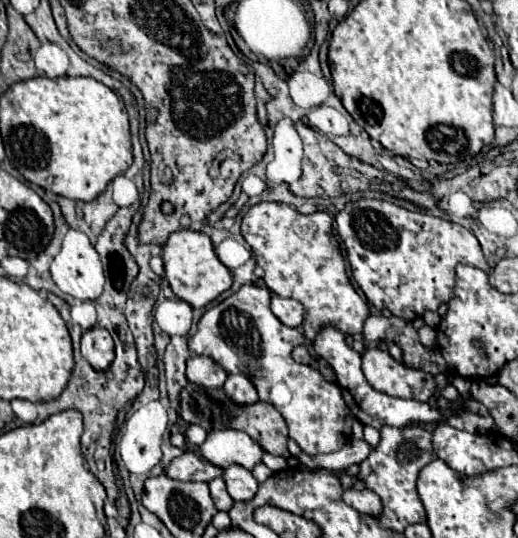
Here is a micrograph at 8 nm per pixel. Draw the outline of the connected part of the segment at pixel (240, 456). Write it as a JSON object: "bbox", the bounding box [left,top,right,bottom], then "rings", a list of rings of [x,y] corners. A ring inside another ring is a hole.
{"bbox":[200,431,264,471],"rings":[[[210,431],[208,439],[200,445],[200,453],[212,465],[226,469],[228,465],[242,465],[248,471],[260,463],[264,449],[242,431]]]}

